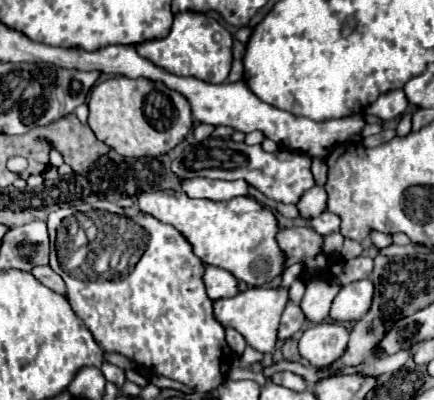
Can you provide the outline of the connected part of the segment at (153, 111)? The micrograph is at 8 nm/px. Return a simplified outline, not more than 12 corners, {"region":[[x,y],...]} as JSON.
{"region":[[108,78],[88,126],[126,158],[166,154],[194,126],[162,82]]}

